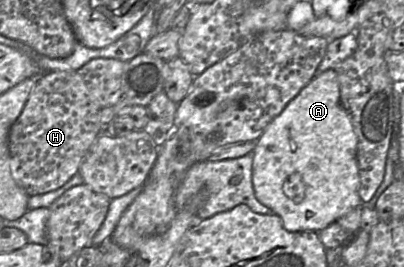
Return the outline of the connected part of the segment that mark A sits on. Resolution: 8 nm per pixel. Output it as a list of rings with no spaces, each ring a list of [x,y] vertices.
[[[334,69],[314,76],[255,141],[252,183],[256,198],[272,209],[281,218],[284,228],[291,232],[319,232],[357,206],[362,206],[357,136],[349,114],[341,104],[339,79]]]

